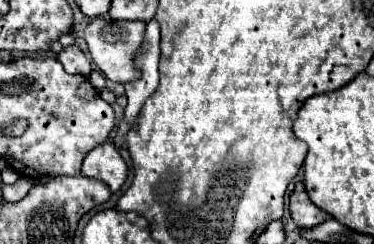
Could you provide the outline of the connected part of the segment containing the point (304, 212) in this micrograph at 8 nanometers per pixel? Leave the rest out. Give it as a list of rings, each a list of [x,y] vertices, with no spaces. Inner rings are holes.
[[[297,183],[295,191],[291,193],[289,211],[291,211],[291,217],[293,217],[297,227],[315,227],[315,225],[331,219],[329,213],[325,213],[317,205],[313,205],[313,201],[309,199],[303,183]]]

